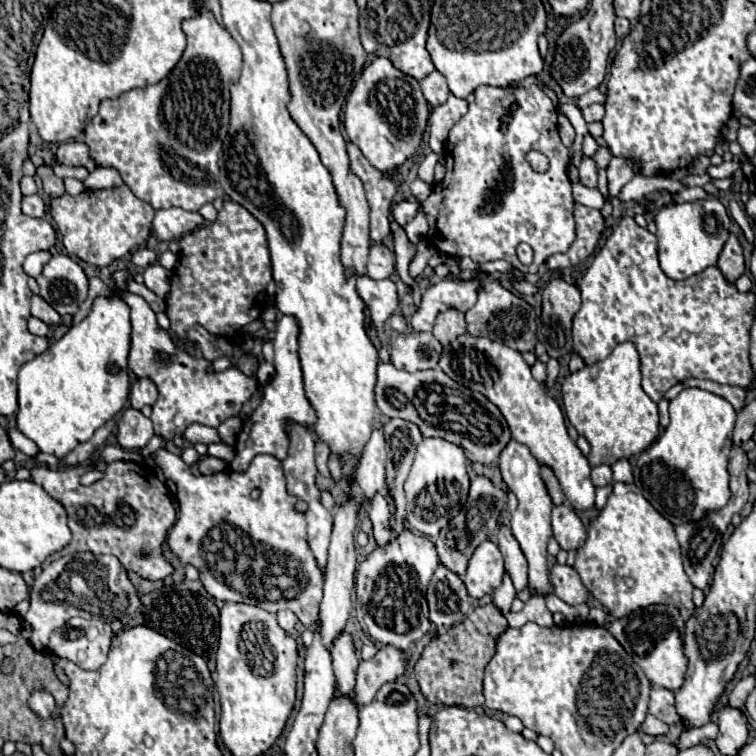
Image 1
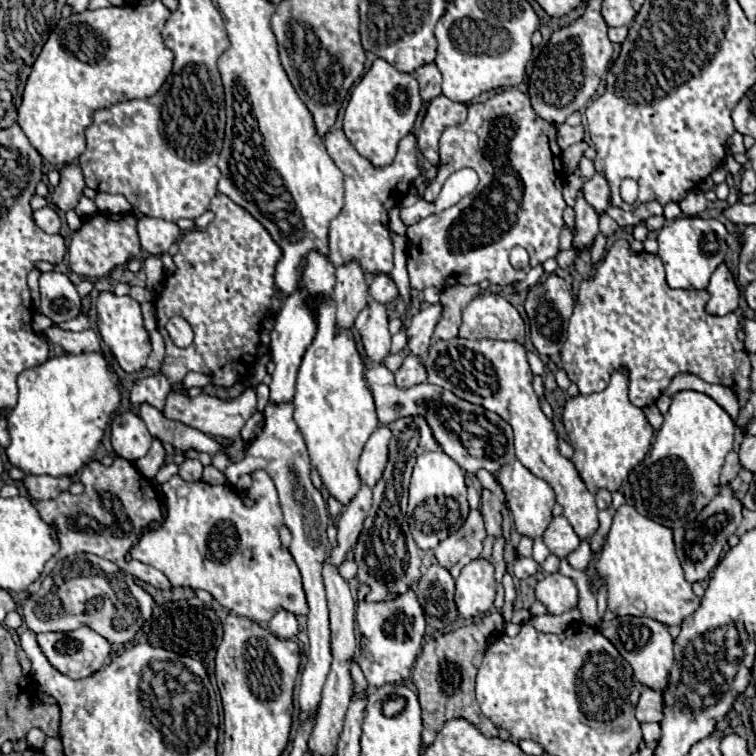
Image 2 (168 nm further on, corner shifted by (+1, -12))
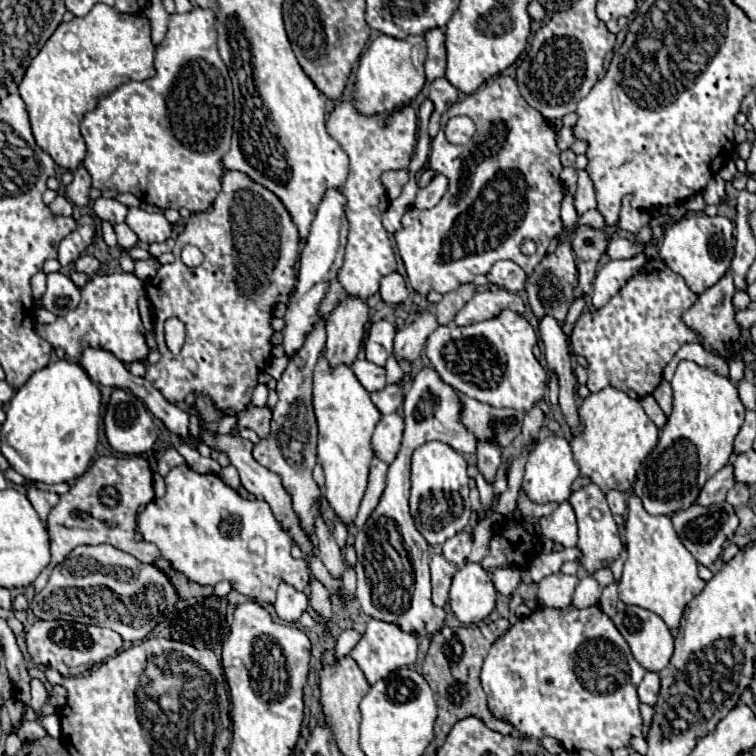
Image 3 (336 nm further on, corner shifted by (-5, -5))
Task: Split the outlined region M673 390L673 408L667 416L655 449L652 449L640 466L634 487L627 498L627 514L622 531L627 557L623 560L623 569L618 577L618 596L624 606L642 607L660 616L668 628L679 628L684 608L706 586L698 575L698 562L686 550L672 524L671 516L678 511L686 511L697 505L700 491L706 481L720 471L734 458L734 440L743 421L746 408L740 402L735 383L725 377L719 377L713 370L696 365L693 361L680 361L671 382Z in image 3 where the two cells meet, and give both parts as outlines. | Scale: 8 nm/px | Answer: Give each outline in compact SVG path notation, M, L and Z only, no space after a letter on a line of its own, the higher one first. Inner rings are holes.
M680 361L671 386L672 411L663 429L659 430L655 449L641 464L630 490L642 500L646 512L654 516L673 516L697 505L706 481L726 464L732 463L734 440L747 410L740 402L735 383L693 361Z
M630 493L622 531L627 557L618 577L618 596L624 606L642 607L660 616L668 628L679 628L684 608L706 586L698 575L698 562L686 550L672 524L671 516L654 516L646 512L642 500Z

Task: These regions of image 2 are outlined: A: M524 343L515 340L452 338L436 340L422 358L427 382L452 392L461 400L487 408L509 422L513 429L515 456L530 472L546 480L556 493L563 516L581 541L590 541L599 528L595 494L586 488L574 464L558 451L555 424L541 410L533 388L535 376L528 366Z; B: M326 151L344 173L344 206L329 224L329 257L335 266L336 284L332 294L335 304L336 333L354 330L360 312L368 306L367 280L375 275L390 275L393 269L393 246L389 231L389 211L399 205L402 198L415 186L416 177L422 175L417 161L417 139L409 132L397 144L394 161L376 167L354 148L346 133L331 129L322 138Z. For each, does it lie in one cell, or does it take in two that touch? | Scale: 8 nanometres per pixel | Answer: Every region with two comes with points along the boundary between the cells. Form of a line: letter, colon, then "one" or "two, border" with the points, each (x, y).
A: one
B: two, border (335, 267), (353, 259), (369, 276)

